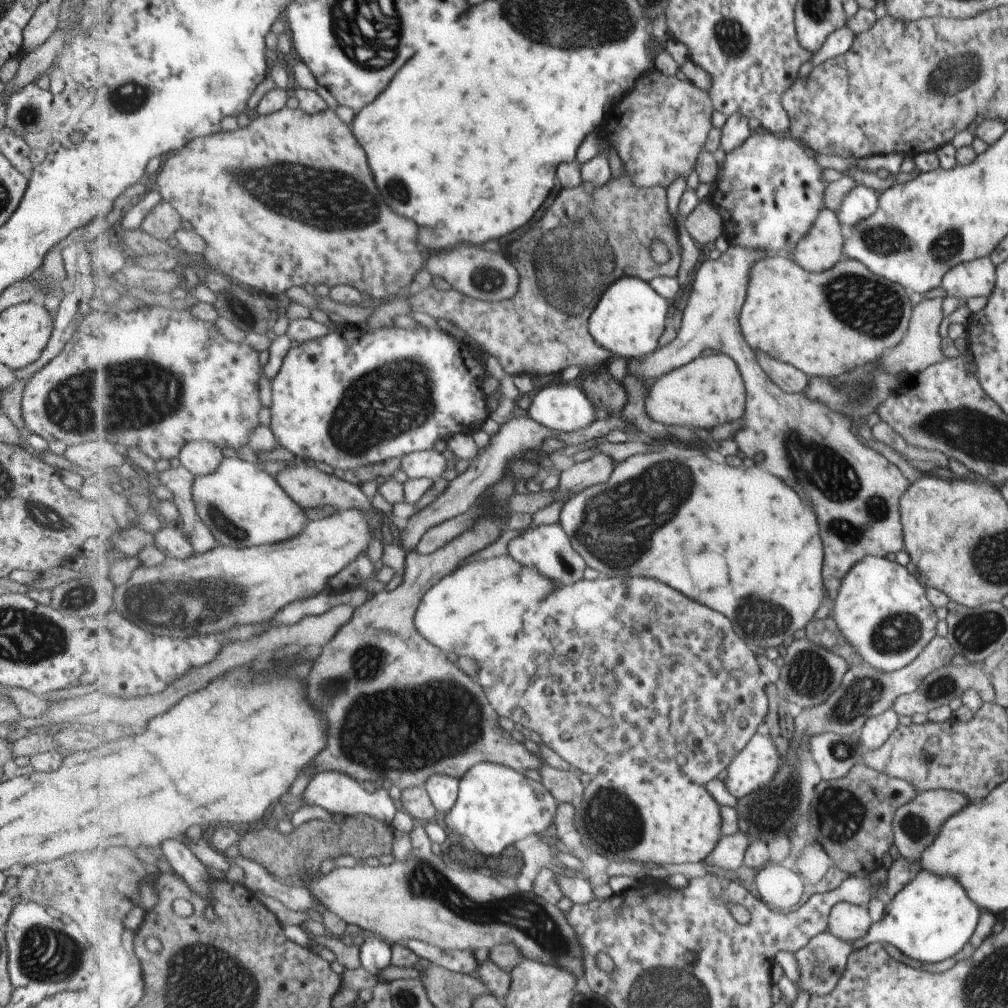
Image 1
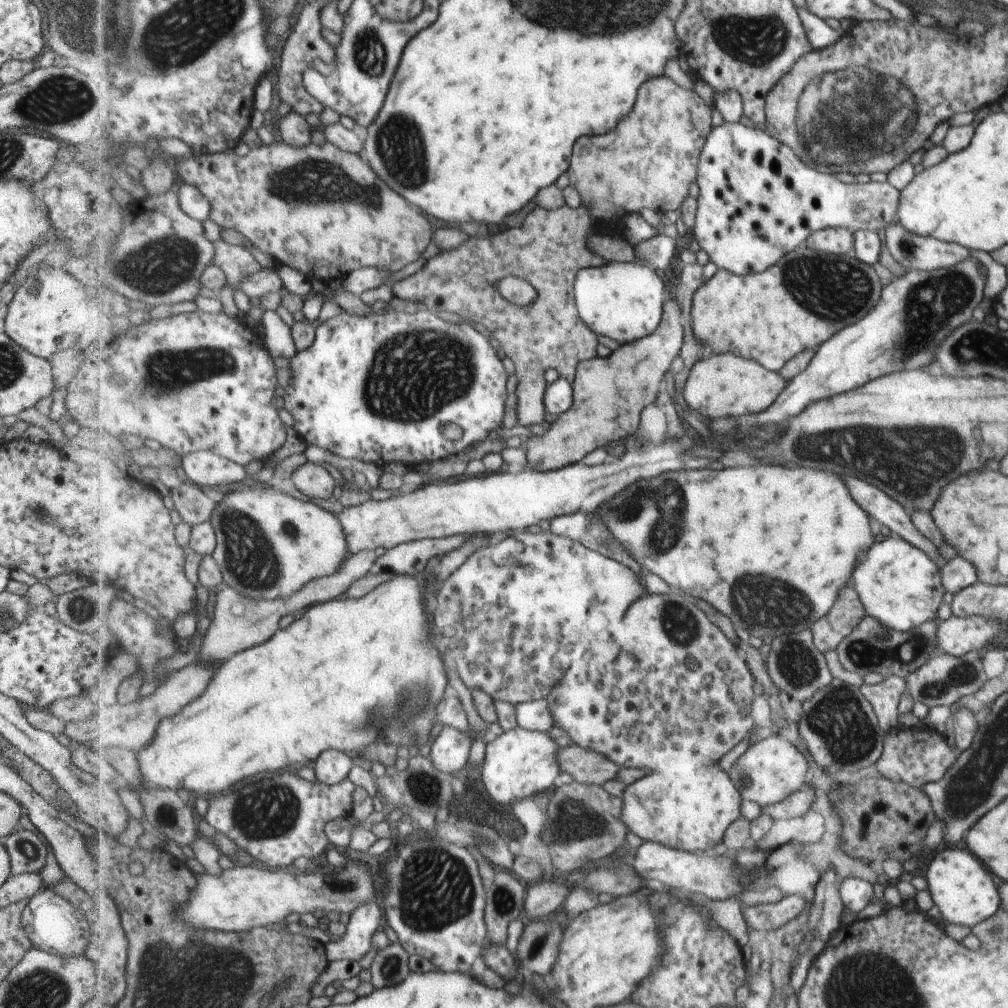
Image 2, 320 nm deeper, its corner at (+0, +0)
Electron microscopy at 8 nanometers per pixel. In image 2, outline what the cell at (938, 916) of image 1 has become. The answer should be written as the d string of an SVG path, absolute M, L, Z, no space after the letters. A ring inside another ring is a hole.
M954 846L938 847L923 868L922 874L933 904L939 908L942 916L939 926L943 930L946 922L972 928L993 915L1000 906L999 888L995 888L991 872L968 850L960 850Z

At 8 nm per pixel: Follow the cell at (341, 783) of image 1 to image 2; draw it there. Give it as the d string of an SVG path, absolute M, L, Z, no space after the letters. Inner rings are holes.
M339 749L326 750L314 761L317 780L328 785L342 783L353 767L353 755Z

